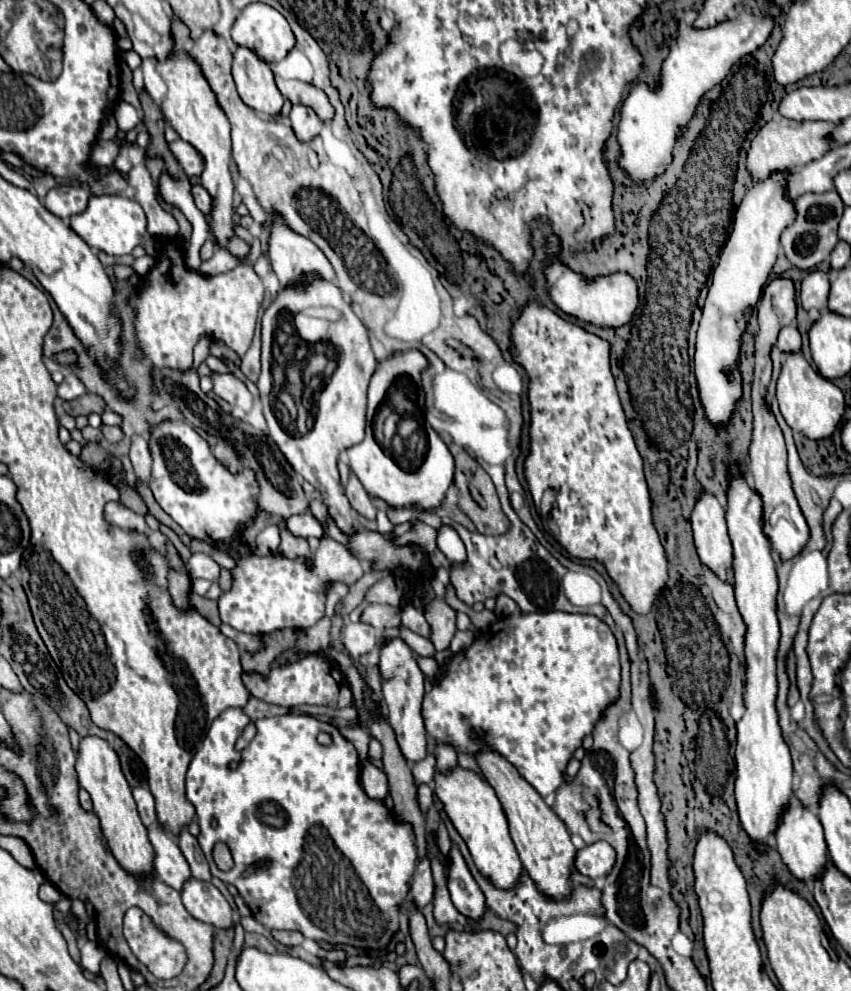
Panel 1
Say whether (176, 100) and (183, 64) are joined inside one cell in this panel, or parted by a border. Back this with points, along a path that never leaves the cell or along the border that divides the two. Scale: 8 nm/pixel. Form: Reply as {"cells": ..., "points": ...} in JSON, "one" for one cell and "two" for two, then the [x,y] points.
{"cells":"one","points":[[184,82]]}

